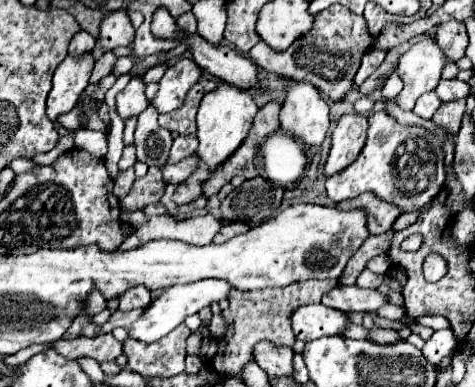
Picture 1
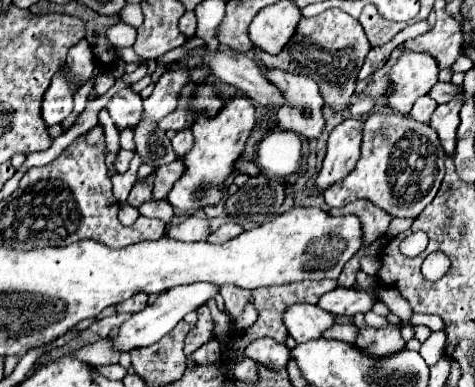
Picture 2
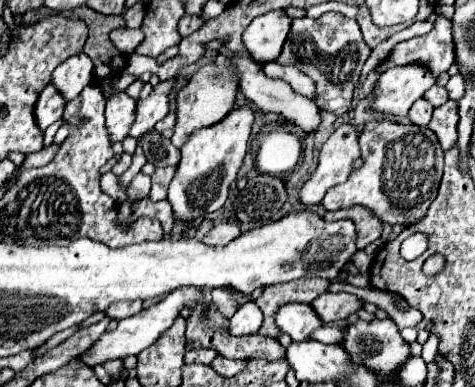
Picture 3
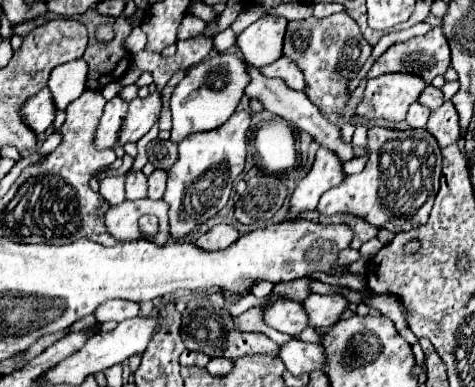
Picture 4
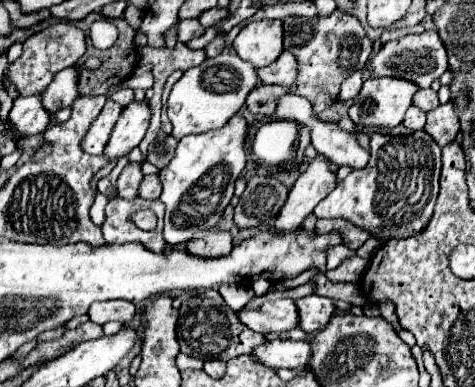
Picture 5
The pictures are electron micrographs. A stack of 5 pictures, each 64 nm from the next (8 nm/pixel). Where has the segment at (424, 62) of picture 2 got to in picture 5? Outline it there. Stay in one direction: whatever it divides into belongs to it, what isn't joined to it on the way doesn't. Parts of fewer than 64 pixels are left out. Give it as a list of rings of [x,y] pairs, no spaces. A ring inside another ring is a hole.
[[[372,78],[366,80],[360,96],[350,108],[354,124],[362,126],[396,126],[404,120],[404,112],[410,108],[414,94],[420,88],[410,80],[396,78]]]

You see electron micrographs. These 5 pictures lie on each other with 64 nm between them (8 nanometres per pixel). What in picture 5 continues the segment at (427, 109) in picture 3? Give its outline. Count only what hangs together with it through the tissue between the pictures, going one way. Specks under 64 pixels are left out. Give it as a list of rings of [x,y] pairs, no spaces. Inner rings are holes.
[[[412,104],[412,106],[408,108],[406,116],[404,116],[404,126],[406,126],[408,130],[422,130],[424,124],[426,124],[426,114],[424,114],[424,110],[420,110],[420,108],[416,108],[416,106]]]

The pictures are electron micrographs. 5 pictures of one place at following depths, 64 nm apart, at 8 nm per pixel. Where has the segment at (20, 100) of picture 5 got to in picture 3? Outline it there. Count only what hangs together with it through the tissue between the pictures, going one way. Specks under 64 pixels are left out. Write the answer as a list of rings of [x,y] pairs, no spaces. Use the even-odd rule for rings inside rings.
[[[48,84],[44,88],[44,92],[40,94],[36,108],[34,108],[34,116],[38,120],[38,126],[42,130],[46,130],[56,120],[62,120],[66,104],[68,104],[68,100],[58,92],[58,88],[54,84]]]

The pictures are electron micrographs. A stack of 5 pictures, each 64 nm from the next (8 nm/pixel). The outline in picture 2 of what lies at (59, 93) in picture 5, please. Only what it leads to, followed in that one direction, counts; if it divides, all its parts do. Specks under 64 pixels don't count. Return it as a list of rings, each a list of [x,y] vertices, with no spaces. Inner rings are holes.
[[[86,38],[80,40],[80,44],[70,48],[68,58],[66,58],[66,66],[70,66],[72,76],[76,78],[78,84],[84,84],[92,76],[92,70],[96,64],[94,64],[94,54],[92,54],[90,42]]]

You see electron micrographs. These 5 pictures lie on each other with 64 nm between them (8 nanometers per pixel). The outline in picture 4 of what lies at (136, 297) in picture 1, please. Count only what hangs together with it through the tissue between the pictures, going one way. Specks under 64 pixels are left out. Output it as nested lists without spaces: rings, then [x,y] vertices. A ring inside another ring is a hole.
[[[108,300],[104,304],[100,304],[96,308],[96,318],[98,322],[106,322],[106,320],[114,320],[114,322],[122,322],[128,318],[138,316],[140,304],[136,302],[128,302],[128,300]]]

